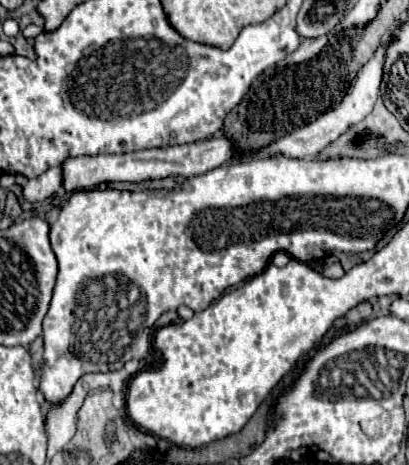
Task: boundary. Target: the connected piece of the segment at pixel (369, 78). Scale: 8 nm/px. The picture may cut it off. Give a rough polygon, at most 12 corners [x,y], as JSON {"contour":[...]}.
{"contour":[[389,37],[337,107],[271,143],[269,155],[315,159],[379,99]]}

